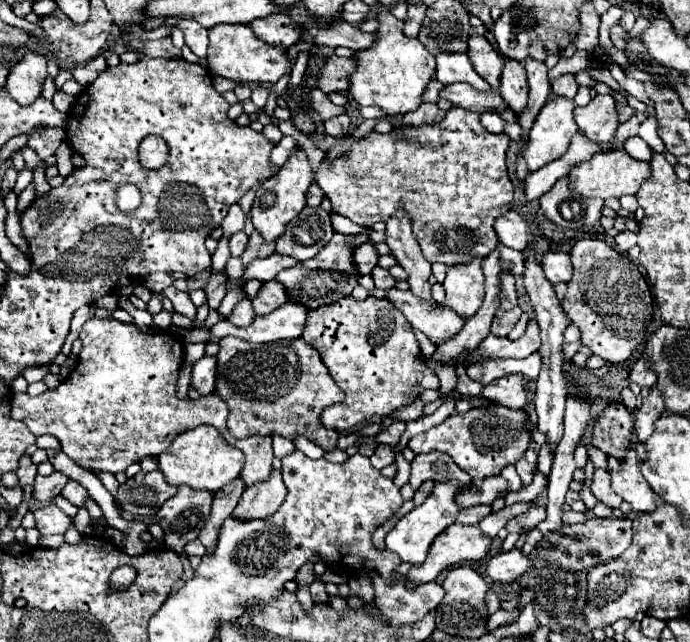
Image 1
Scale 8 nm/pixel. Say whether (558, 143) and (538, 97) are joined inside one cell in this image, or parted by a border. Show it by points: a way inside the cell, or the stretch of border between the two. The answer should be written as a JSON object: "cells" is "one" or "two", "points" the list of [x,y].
{"cells":"two","points":[[522,149],[527,145],[528,133],[538,113],[540,113],[542,107],[544,107],[552,95]]}

